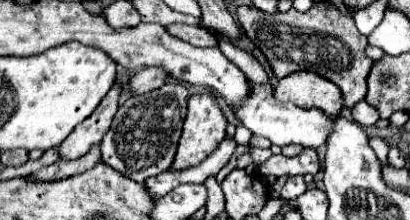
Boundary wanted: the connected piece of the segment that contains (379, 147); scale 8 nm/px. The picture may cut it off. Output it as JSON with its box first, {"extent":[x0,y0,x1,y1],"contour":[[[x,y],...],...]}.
{"extent":[369,137,390,165],"contour":[[[370,137],[369,145],[371,145],[371,148],[374,150],[381,163],[384,165],[389,165],[387,155],[390,147],[388,147],[387,143],[381,138]]]}

